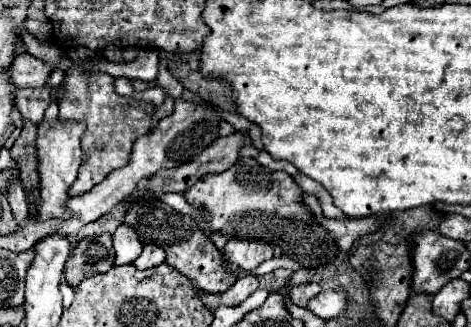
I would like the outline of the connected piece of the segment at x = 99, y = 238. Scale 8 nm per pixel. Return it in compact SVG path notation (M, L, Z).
M101 233L95 237L83 237L65 261L63 277L69 287L77 287L83 279L109 271L113 267L113 245L111 235Z

